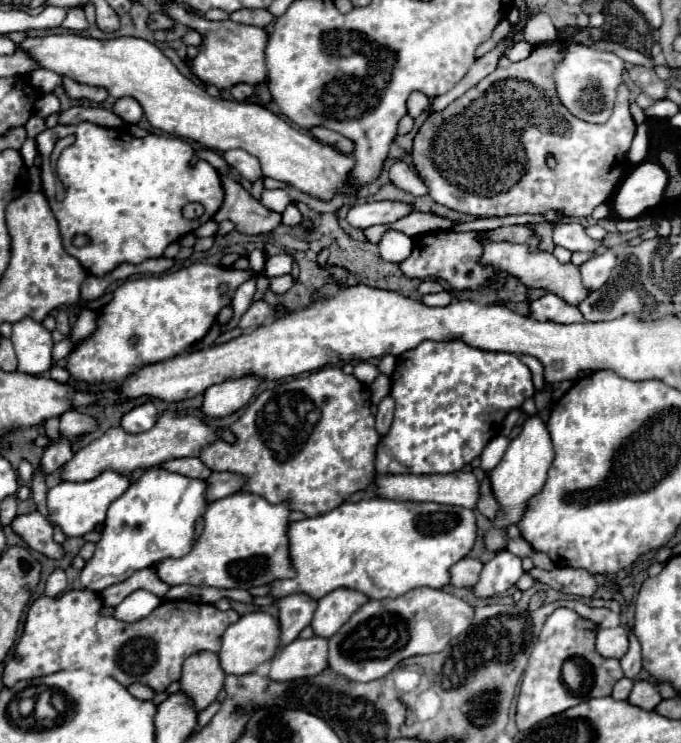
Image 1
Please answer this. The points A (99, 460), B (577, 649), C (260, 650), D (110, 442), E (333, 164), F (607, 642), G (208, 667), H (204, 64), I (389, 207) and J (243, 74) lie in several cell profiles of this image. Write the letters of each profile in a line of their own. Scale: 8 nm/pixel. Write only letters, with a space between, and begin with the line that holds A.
A D
B
C
E
F
G
H J
I

